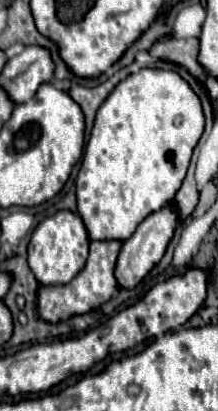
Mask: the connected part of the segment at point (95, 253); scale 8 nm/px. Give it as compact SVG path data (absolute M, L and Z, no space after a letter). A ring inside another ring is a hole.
M119 240L91 242L91 250L89 250L89 258L87 258L85 268L69 284L39 286L39 290L37 290L37 312L43 306L43 318L47 322L59 322L59 320L67 320L69 316L75 316L75 314L85 314L85 312L105 304L113 296L113 292L117 290L115 262L117 262L119 250L121 250Z

